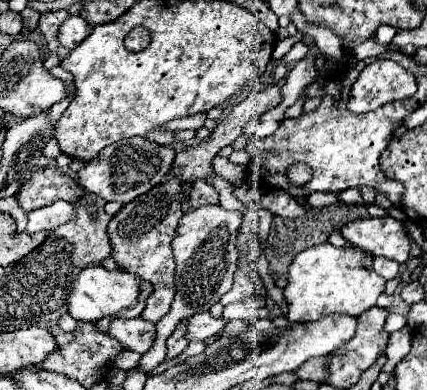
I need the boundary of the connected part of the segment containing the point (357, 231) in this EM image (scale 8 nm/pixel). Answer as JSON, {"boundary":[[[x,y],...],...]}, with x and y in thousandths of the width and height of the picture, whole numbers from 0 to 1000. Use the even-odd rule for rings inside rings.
{"boundary":[[[916,554],[831,564],[813,574],[799,600],[827,631],[845,636],[869,656],[897,656],[934,677],[958,662],[963,615],[944,585],[944,569]]]}

